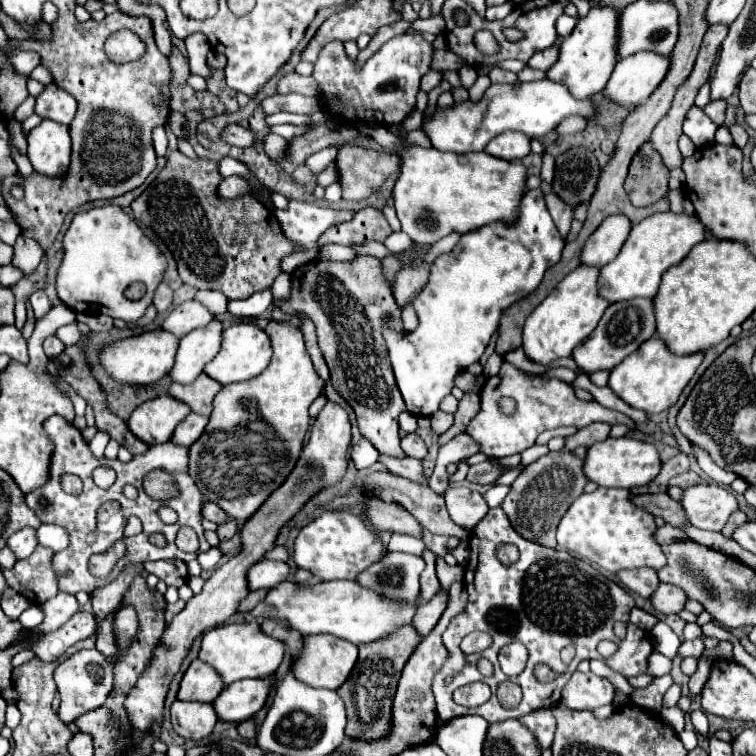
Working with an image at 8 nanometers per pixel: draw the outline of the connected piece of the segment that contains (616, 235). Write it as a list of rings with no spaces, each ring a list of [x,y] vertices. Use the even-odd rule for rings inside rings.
[[[610,215],[594,231],[582,249],[582,263],[604,267],[620,253],[624,241],[628,239],[632,223],[624,215]]]

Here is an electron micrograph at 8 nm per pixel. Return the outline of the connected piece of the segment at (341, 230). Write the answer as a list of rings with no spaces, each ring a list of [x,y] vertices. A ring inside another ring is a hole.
[[[366,207],[356,213],[356,217],[350,223],[342,223],[336,227],[330,227],[322,235],[322,243],[340,243],[340,245],[362,245],[364,241],[378,241],[384,243],[384,239],[392,233],[386,217],[382,211],[374,207]]]

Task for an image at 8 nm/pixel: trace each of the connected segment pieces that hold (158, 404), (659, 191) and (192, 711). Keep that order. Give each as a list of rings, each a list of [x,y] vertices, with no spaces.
[[[162,395],[150,399],[134,409],[128,419],[130,431],[148,445],[170,441],[176,425],[190,415],[190,407],[172,399],[170,395]]]
[[[644,143],[634,155],[624,189],[634,207],[652,205],[668,193],[668,169],[650,143]]]
[[[174,701],[170,715],[174,731],[184,739],[194,739],[194,741],[206,739],[218,721],[212,703],[198,703],[198,701],[194,703]]]

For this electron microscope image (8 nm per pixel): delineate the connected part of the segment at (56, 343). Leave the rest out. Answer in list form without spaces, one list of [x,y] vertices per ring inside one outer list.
[[[52,335],[52,337],[48,337],[46,341],[44,341],[44,353],[48,355],[48,357],[56,357],[56,355],[60,355],[64,351],[64,345],[62,345],[62,341],[56,337],[56,335]]]

